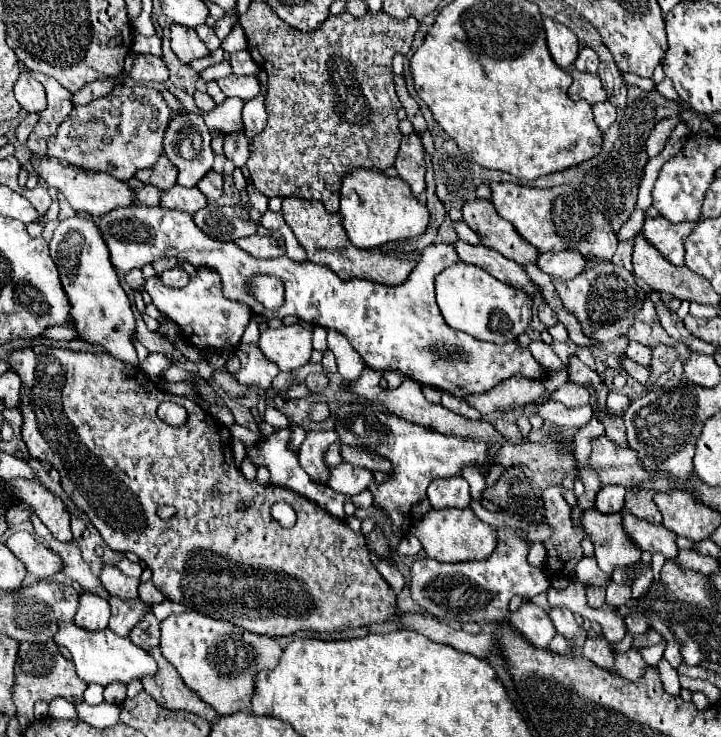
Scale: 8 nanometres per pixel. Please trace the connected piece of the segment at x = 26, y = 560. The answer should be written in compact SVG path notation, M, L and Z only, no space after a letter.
M26 531L10 535L8 547L28 567L28 573L32 573L38 579L46 579L46 577L62 571L60 557L52 549L46 549L42 543L38 543Z

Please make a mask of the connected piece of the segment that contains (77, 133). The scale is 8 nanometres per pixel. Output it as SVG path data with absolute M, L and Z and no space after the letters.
M118 85L106 97L74 107L70 117L58 127L58 133L48 141L48 155L82 169L108 173L118 181L128 183L136 171L154 165L162 155L162 143L170 119L172 109L158 89L144 85Z

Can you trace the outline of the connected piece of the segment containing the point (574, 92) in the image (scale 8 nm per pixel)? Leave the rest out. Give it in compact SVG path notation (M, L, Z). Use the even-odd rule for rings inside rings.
M572 71L572 85L570 85L570 99L584 99L590 105L602 103L606 101L606 91L600 83L598 75L590 75L590 73L580 73L580 71Z

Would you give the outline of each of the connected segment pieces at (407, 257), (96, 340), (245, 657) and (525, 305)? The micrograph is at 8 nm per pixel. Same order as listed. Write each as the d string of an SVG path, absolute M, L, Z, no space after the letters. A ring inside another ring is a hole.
M426 153L426 165L428 165L428 171L426 171L426 207L430 211L430 221L428 221L426 231L418 237L392 241L392 243L386 243L386 245L376 247L376 249L358 249L348 241L348 237L342 229L340 215L328 213L326 207L318 201L286 197L282 203L282 215L284 215L286 223L290 225L290 229L294 231L294 237L298 239L298 243L304 247L308 261L330 267L344 281L358 277L358 279L366 279L366 281L374 281L374 283L382 283L382 285L400 285L406 281L406 277L414 269L412 259L416 259L416 255L424 247L434 243L436 231L446 217L446 209L440 203L440 199L436 197L436 187L434 187L434 179L432 179L432 167L430 167L430 155L428 153Z
M82 217L64 219L50 241L50 257L58 265L60 281L70 301L70 323L78 333L78 339L100 345L112 357L122 363L138 365L132 337L136 335L136 319L132 303L120 287L118 275L110 263L108 247L104 245L96 225Z
M196 611L170 615L160 623L160 633L162 653L176 667L182 681L222 715L246 711L246 707L250 707L250 695L254 693L254 675L258 669L276 667L282 655L276 639L250 633Z
M454 263L436 277L436 301L446 323L476 339L492 343L514 341L532 321L532 295L516 291L476 265Z

